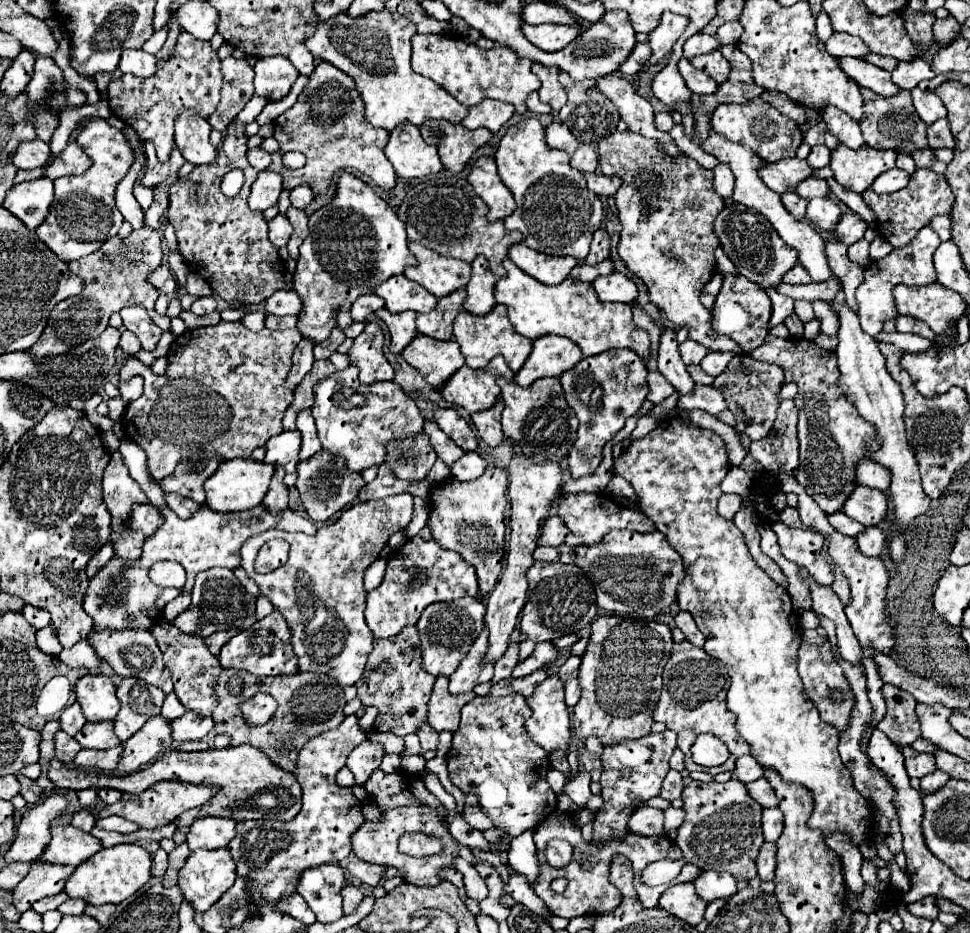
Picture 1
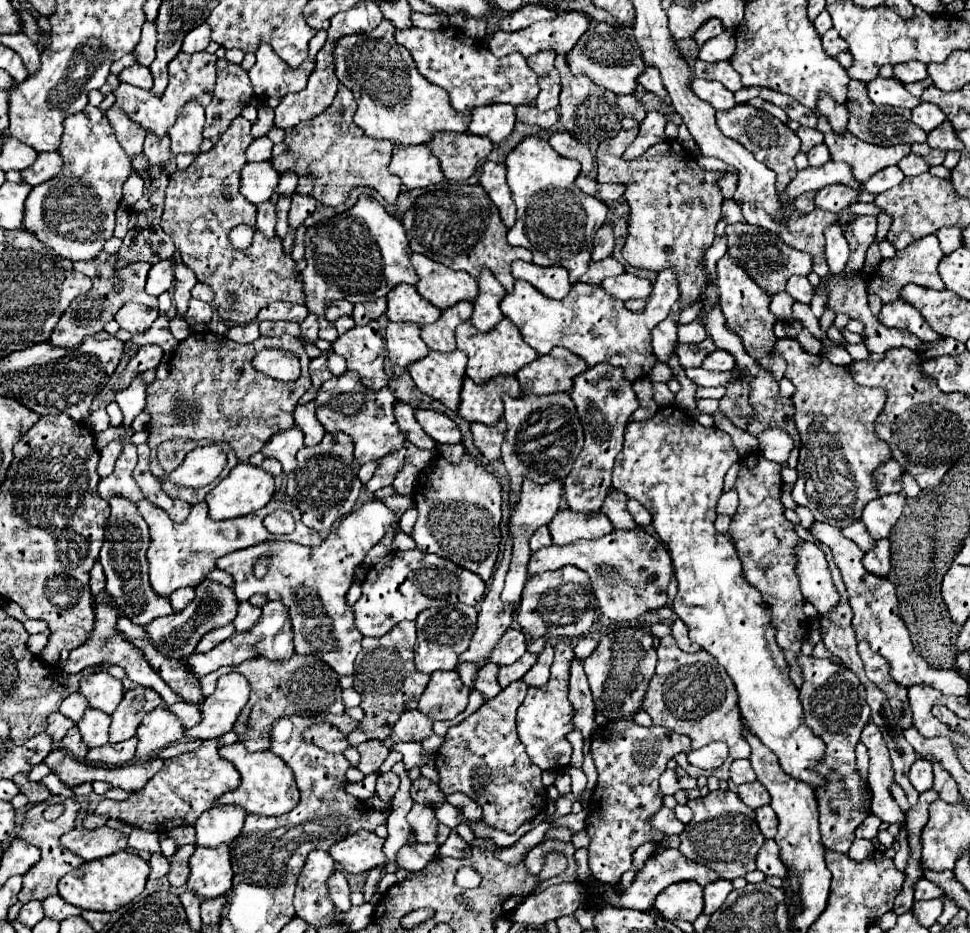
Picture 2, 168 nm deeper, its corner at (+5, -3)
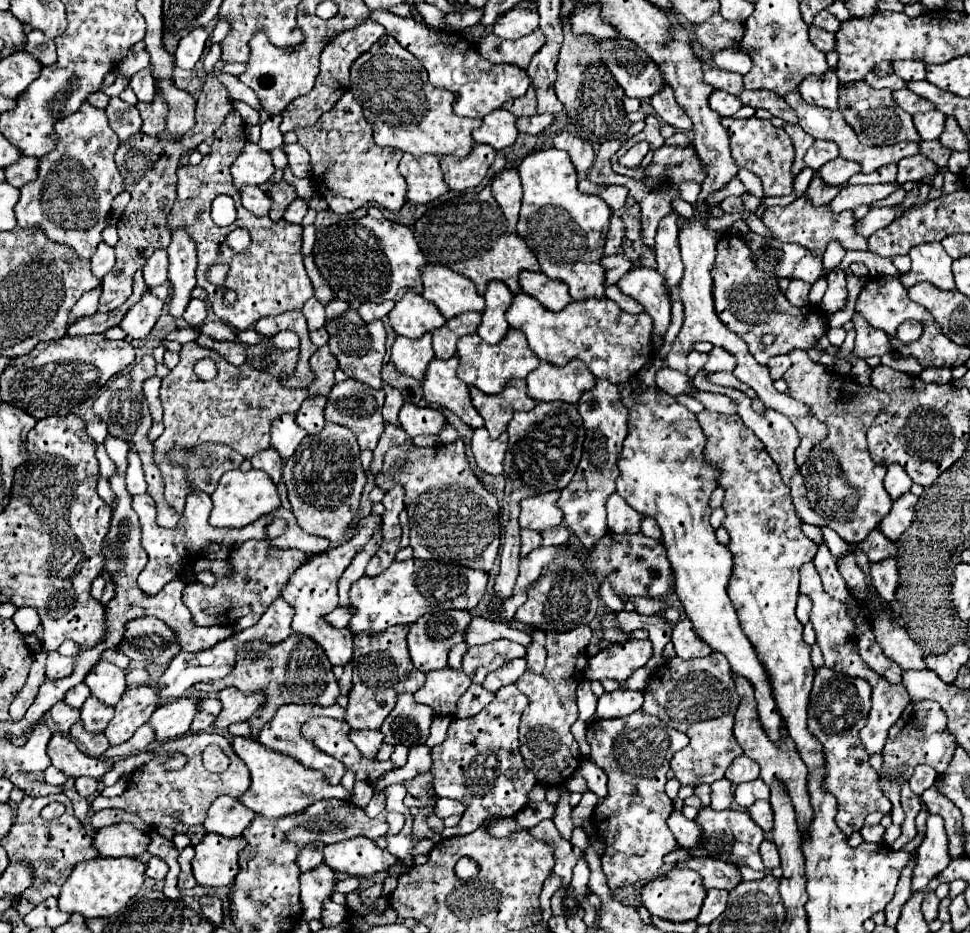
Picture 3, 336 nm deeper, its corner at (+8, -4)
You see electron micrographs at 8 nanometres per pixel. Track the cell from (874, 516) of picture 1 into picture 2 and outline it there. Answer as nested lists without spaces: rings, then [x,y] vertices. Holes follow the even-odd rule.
[[[900,493],[876,497],[874,501],[870,501],[866,505],[860,519],[874,539],[884,539],[884,537],[888,537],[890,529],[894,527],[894,523],[902,515],[904,505],[906,505],[906,497]]]

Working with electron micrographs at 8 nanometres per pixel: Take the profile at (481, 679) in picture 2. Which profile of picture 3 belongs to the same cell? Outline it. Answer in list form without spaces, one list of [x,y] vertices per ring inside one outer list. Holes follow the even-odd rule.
[[[471,684],[471,686],[467,688],[467,692],[459,698],[459,706],[457,706],[453,718],[459,720],[459,718],[471,718],[471,716],[475,716],[475,714],[479,714],[493,698],[495,698],[493,692],[487,692],[487,690],[485,690],[483,686],[479,686],[479,684]]]

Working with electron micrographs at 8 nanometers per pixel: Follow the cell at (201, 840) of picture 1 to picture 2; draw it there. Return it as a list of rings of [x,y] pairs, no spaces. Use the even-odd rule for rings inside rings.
[[[214,807],[202,813],[194,823],[196,845],[198,847],[218,847],[220,843],[230,843],[242,829],[246,819],[240,807]]]

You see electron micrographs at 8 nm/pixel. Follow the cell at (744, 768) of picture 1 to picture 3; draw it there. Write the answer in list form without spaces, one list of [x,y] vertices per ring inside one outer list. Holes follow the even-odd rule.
[[[743,754],[743,756],[735,758],[735,762],[731,762],[731,766],[725,772],[725,778],[729,778],[735,786],[741,782],[751,782],[751,780],[759,778],[759,764]]]

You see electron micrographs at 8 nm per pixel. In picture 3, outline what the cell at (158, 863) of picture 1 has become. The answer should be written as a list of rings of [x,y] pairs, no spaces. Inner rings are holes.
[[[151,858],[149,864],[147,864],[147,870],[145,870],[145,876],[147,878],[155,878],[155,880],[163,880],[167,874],[167,864],[161,860],[161,858]]]

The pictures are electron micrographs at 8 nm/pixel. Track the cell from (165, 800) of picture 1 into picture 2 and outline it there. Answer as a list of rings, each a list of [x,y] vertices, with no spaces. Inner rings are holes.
[[[218,739],[202,741],[196,751],[168,759],[164,769],[156,773],[138,793],[132,793],[126,801],[102,799],[96,807],[96,815],[120,819],[132,827],[146,831],[170,831],[180,825],[192,825],[206,809],[212,807],[214,799],[232,791],[240,785],[238,771],[218,755]]]

